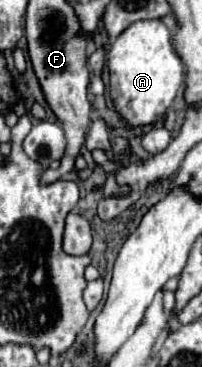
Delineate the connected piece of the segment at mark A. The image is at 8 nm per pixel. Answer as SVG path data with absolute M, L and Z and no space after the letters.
M143 19L131 23L109 49L109 89L113 95L115 109L131 123L145 125L165 113L181 85L185 83L185 65L175 51L173 31L163 19Z

